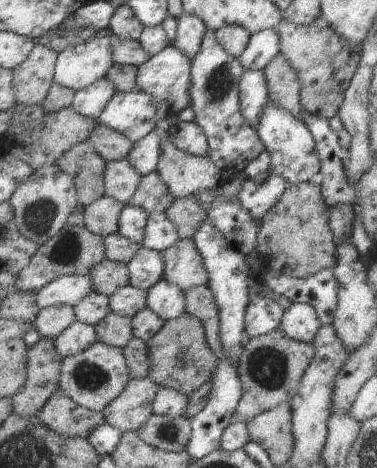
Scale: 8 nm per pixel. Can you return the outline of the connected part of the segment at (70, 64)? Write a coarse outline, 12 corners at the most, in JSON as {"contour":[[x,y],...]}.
{"contour":[[111,28],[57,54],[54,83],[88,88],[114,63]]}

